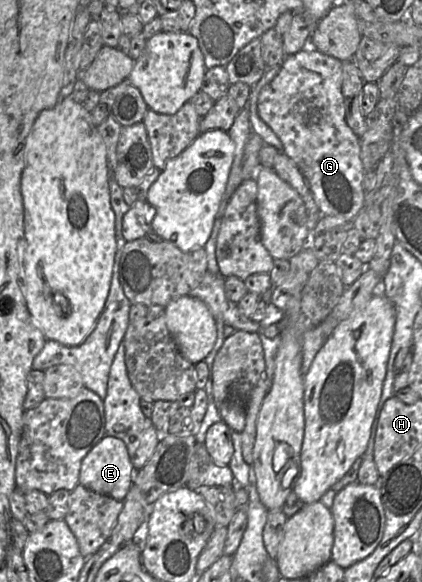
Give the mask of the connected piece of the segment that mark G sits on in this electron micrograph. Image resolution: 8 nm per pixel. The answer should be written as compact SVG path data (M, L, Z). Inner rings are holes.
M308 46L286 56L278 74L260 91L259 117L274 131L283 144L283 153L291 158L304 176L321 215L335 216L352 222L364 207L362 186L365 169L360 157L360 138L348 126L342 94L342 61Z

